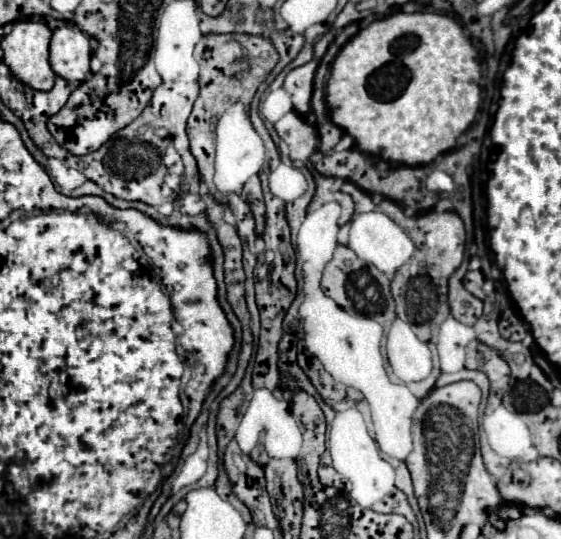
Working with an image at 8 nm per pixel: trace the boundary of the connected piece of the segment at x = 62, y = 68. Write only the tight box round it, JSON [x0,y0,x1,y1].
[49,25,91,81]

